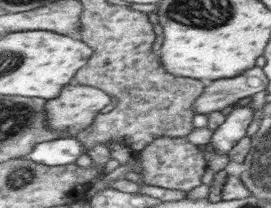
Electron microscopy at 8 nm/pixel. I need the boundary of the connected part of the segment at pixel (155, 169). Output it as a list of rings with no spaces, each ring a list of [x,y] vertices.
[[[162,137],[148,148],[134,152],[134,155],[139,160],[139,175],[145,185],[187,192],[193,187],[201,187],[201,179],[205,179],[205,171],[209,171],[209,159],[205,159],[203,149],[204,147],[197,146],[197,143],[189,143],[189,139],[186,138]]]

